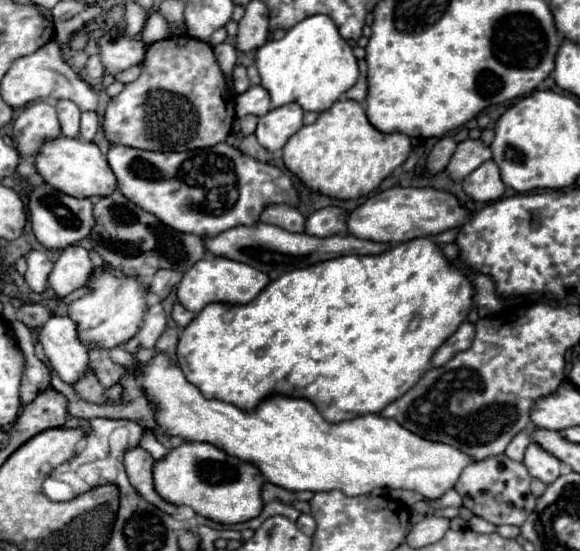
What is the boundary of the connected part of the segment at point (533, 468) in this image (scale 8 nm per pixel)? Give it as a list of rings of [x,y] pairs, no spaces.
[[[535,443],[529,445],[529,451],[525,453],[523,465],[531,473],[531,477],[541,479],[547,485],[551,485],[559,477],[559,471],[561,471],[559,459],[553,457],[553,455],[549,455],[545,449],[537,447]]]

